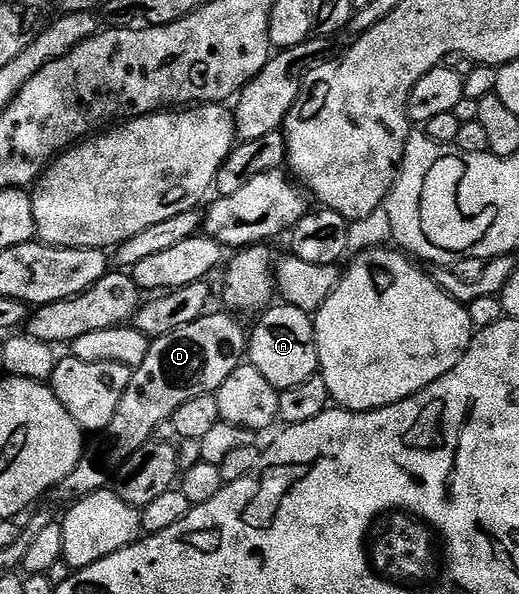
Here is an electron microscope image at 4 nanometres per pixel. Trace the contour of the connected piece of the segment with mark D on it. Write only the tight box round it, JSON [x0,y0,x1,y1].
[50,312,249,504]

